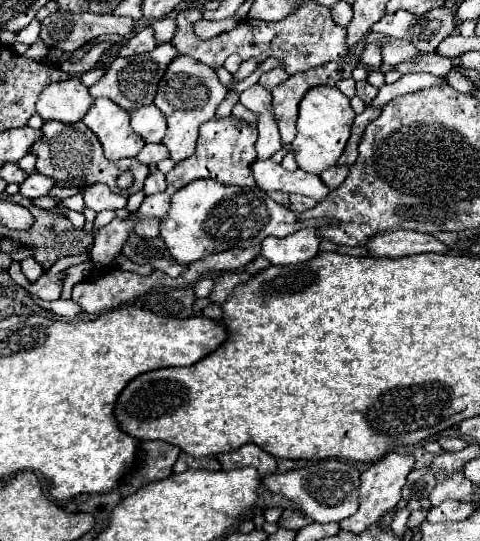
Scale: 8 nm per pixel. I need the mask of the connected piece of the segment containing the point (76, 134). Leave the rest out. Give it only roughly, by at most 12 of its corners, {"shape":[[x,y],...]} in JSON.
{"shape":[[45,121],[45,141],[29,149],[37,173],[57,187],[105,183],[125,169],[137,159],[107,161],[99,139],[77,123]]}

